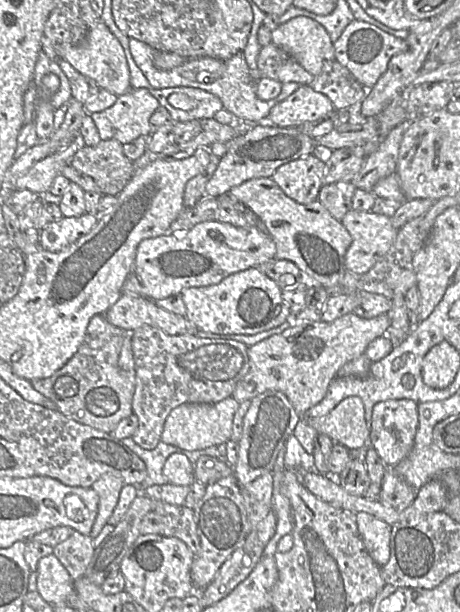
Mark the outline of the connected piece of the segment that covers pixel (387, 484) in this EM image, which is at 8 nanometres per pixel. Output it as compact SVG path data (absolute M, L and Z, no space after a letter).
M387 467L381 483L379 501L386 507L403 511L412 504L415 496L415 490L391 467Z

